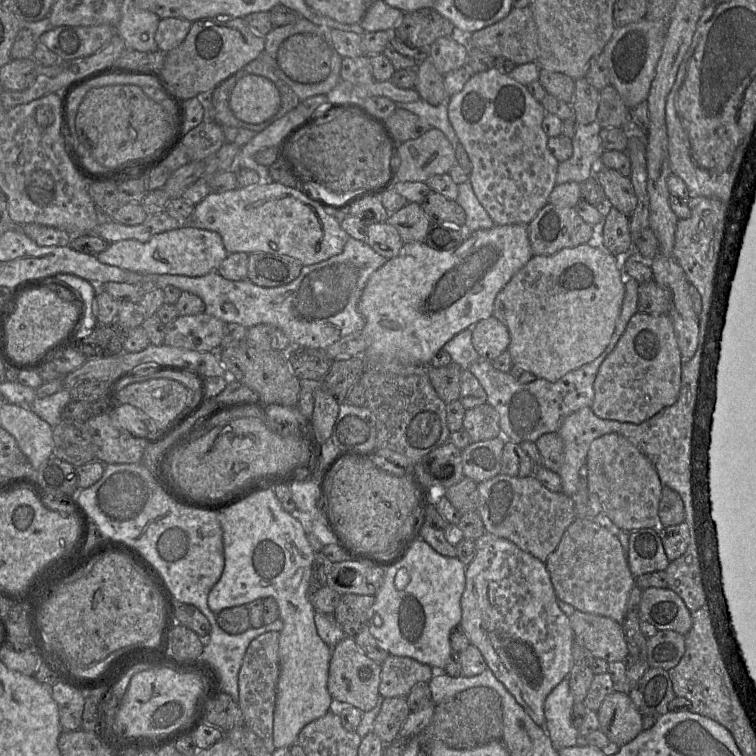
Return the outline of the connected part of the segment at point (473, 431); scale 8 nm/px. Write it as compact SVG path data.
M488 403L476 406L465 411L463 429L469 434L471 442L493 439L500 434L499 415Z

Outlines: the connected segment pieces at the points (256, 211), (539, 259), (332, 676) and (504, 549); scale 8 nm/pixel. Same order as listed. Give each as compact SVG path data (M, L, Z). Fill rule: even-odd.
M261 181L256 185L225 192L211 192L195 205L189 220L192 225L219 233L227 252L265 252L287 255L308 266L325 261L340 254L349 235L340 225L339 214L328 213L319 205L307 199L300 190L275 181Z
M581 244L572 248L564 248L552 255L534 255L518 272L516 272L510 281L497 294L494 301L493 314L496 319L502 322L510 334L510 343L507 351L509 352L513 365L529 371L536 378L543 378L550 382L555 382L566 373L578 369L579 367L592 362L602 354L608 346L615 329L616 321L619 317L624 297L625 275L622 270L622 261L610 254L601 246L591 246Z
M345 637L332 648L327 689L333 701L342 706L356 707L364 713L376 706L380 696L381 664L368 658L354 639Z
M485 532L475 540L476 556L466 567L465 589L461 597L461 628L470 645L476 647L488 669L512 694L532 720L544 729L544 702L572 668L574 633L569 617L559 608L545 563L521 550L511 541Z

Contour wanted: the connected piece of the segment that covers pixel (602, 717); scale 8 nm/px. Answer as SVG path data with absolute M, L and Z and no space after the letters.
M615 690L606 696L597 711L601 730L609 742L622 747L642 732L642 716L628 694Z

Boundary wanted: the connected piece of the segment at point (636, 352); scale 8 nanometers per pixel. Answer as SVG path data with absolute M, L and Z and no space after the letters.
M636 312L629 320L613 351L601 363L594 381L594 414L601 419L640 424L676 402L681 385L682 358L668 314Z

